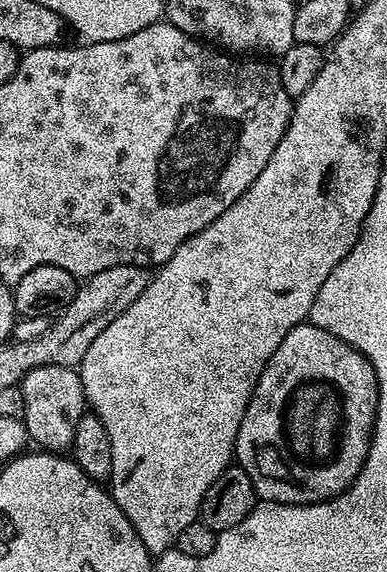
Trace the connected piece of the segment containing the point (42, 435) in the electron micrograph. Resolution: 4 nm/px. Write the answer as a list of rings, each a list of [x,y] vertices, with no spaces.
[[[38,366],[24,375],[18,387],[26,402],[22,423],[28,431],[29,441],[41,449],[57,454],[71,449],[74,430],[86,411],[84,387],[79,371],[66,366]]]

